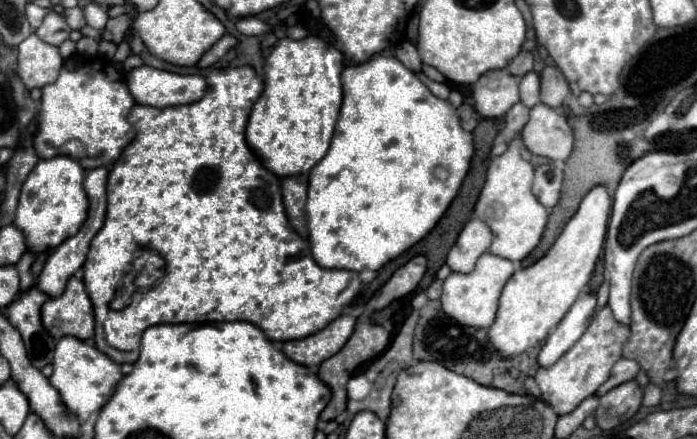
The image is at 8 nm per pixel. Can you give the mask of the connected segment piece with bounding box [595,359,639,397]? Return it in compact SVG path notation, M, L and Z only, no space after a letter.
M619 359L619 361L613 365L611 377L595 391L595 395L601 397L601 395L605 395L609 389L613 389L613 387L617 387L617 385L621 385L621 383L625 383L625 381L635 379L637 371L639 371L639 363L637 363L637 361L633 361L633 359Z

